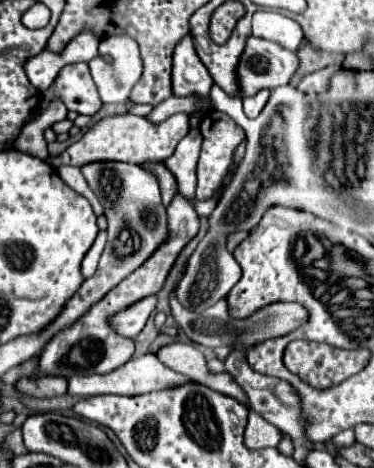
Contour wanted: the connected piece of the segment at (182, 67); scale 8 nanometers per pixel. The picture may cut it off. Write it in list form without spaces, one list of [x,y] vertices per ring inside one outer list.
[[[185,36],[173,52],[173,94],[189,96],[209,94],[213,86],[213,78],[199,60],[191,36]]]

